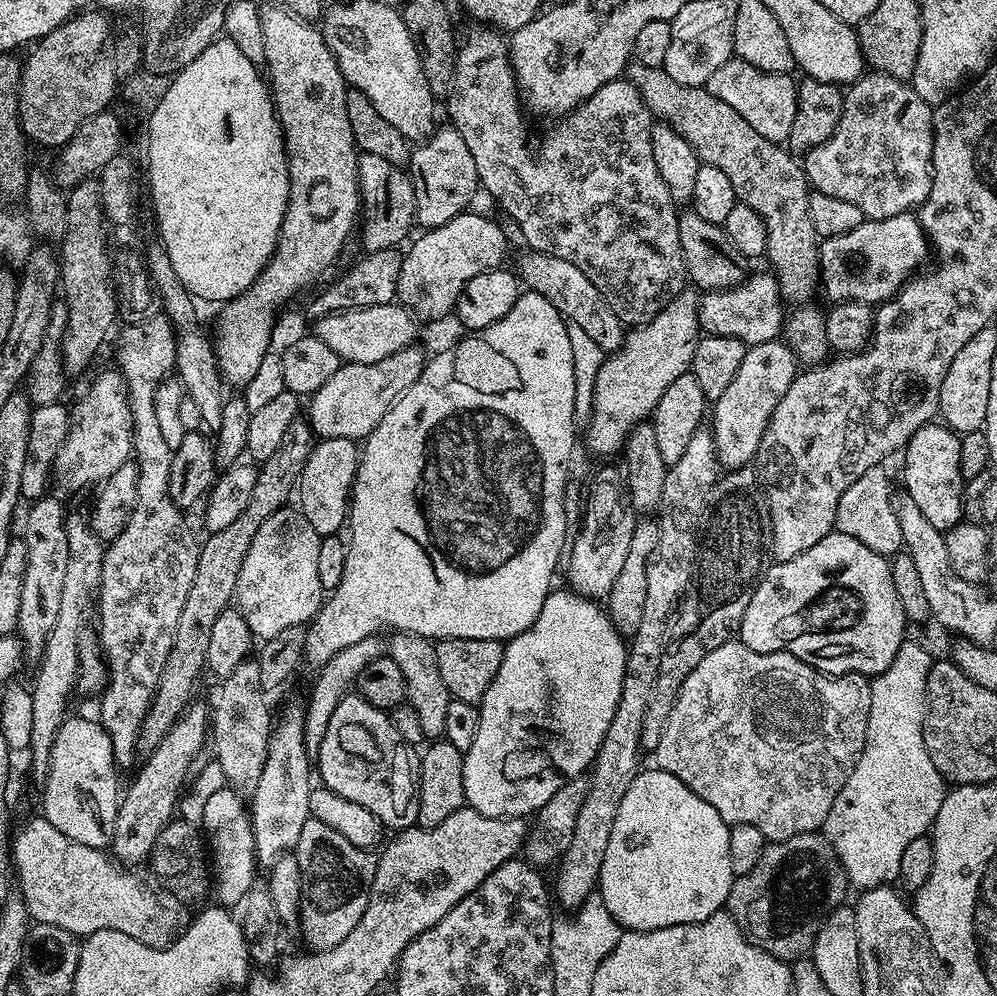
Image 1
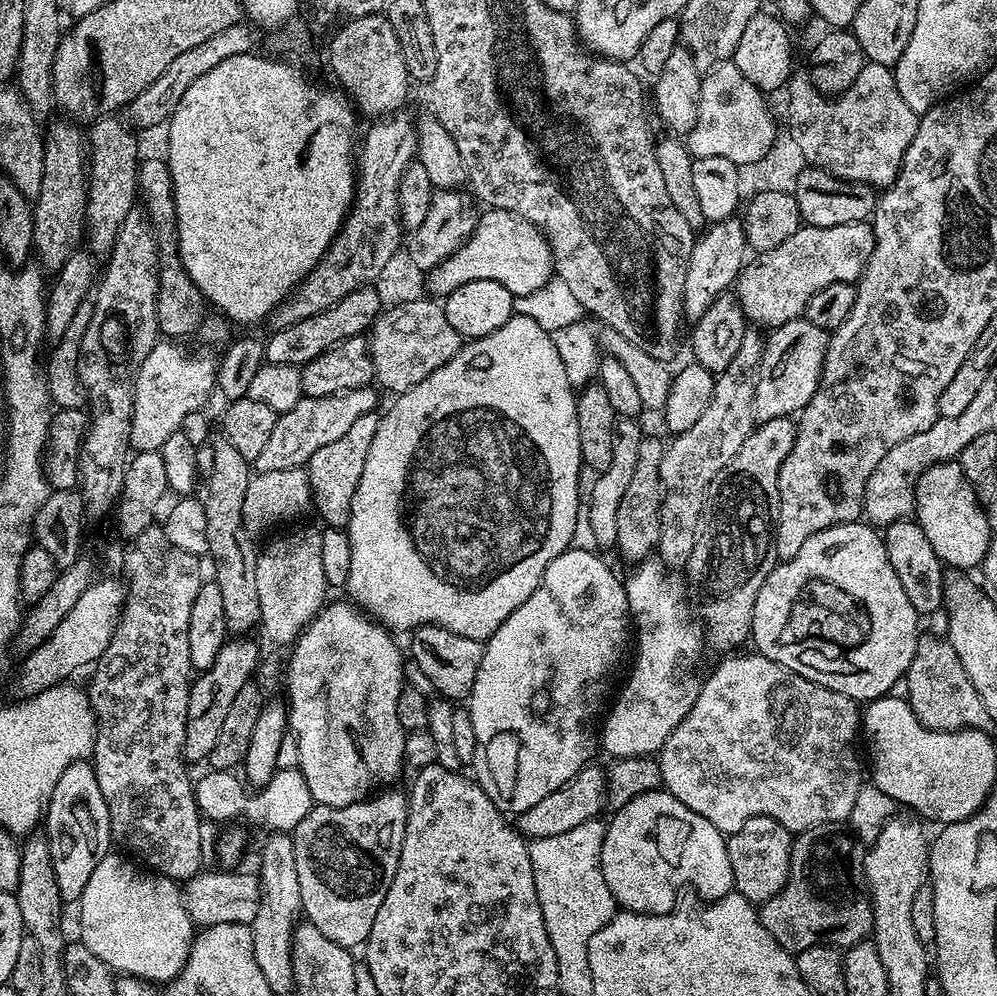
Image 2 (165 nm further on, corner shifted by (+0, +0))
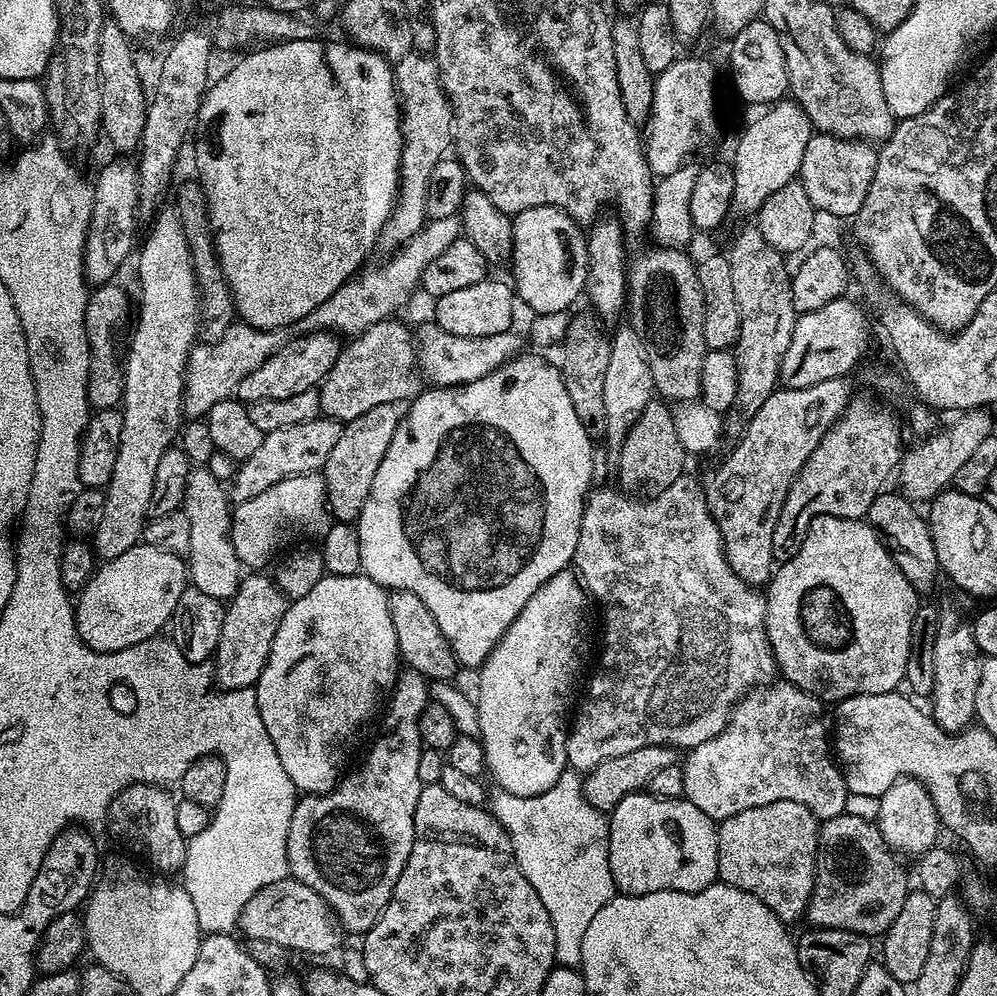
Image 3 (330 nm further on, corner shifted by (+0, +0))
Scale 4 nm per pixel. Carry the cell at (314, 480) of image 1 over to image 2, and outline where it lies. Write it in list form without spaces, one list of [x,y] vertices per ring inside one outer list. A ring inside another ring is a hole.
[[[381,413],[362,414],[362,418],[351,424],[335,442],[322,446],[315,452],[306,465],[306,471],[312,487],[312,508],[325,521],[329,528],[347,529],[348,520],[352,517],[354,490],[358,490],[358,478],[362,478],[362,470],[366,467],[366,454],[370,454],[370,442],[374,442],[374,434],[378,434]]]

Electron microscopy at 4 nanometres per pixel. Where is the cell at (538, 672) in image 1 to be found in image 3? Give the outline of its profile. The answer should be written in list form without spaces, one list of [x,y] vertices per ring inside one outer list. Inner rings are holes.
[[[565,570],[554,574],[554,578],[550,578],[550,582],[542,585],[534,594],[534,598],[530,598],[530,602],[526,602],[526,606],[522,606],[518,618],[514,618],[514,622],[506,630],[506,634],[502,634],[502,638],[496,643],[494,650],[478,669],[480,689],[474,692],[478,730],[480,731],[478,739],[480,745],[484,747],[484,767],[487,775],[489,777],[492,775],[496,779],[495,787],[497,789],[519,796],[537,796],[550,790],[550,786],[554,786],[554,782],[558,782],[558,778],[569,767],[567,758],[569,729],[566,727],[566,722],[564,726],[564,720],[560,716],[566,715],[568,707],[572,704],[572,687],[576,684],[576,671],[580,668],[580,647],[584,644],[584,607],[587,604],[590,604],[590,597],[584,591],[584,586],[580,583],[580,578],[575,571]]]

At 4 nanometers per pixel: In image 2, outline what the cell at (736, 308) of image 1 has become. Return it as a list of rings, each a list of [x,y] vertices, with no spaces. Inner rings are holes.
[[[868,222],[825,228],[800,227],[782,246],[759,253],[752,258],[756,260],[745,263],[734,285],[734,295],[742,306],[744,319],[764,330],[801,319],[804,307],[822,286],[834,286],[834,282],[855,284],[860,279],[875,241]]]

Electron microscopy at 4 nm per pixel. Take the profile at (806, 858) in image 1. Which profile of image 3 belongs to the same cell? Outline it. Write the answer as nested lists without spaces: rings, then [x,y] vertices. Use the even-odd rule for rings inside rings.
[[[847,814],[823,821],[816,847],[814,886],[806,913],[809,925],[850,930],[869,938],[883,937],[894,918],[898,918],[910,891],[908,872],[899,862],[897,853],[888,847],[873,821]]]

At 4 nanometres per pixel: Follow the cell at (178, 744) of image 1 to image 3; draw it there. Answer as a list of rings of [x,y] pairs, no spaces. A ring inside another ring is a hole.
[[[252,570],[241,579],[238,590],[227,601],[222,618],[222,634],[218,634],[218,646],[214,657],[214,680],[223,691],[250,688],[262,674],[270,658],[270,646],[274,646],[274,634],[282,626],[289,601],[276,585],[271,575]]]

